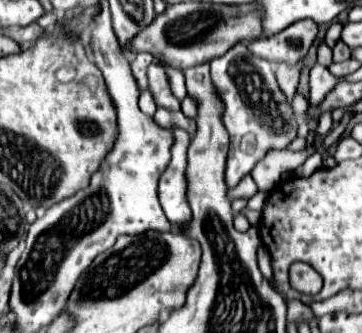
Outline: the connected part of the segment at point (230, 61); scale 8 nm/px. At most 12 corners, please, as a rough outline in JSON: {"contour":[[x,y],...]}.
{"contour":[[234,45],[210,61],[232,189],[298,119],[272,63]]}

